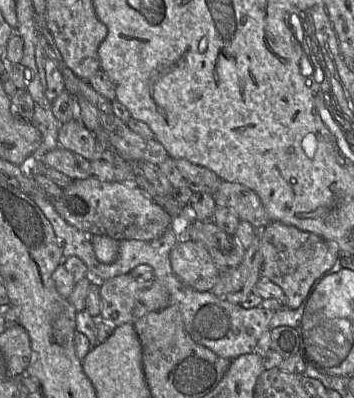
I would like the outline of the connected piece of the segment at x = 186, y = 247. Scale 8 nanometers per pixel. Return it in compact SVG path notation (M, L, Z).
M181 237L170 251L175 276L195 291L210 291L217 283L217 270L207 249L199 242Z

